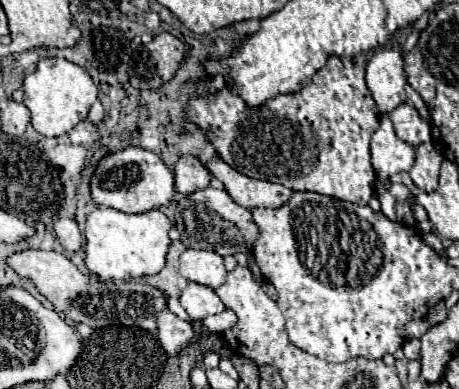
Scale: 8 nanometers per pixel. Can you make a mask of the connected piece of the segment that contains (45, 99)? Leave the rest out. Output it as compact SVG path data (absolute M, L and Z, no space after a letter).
M44 58L32 74L24 78L24 104L32 112L32 126L42 136L60 136L86 120L90 106L98 98L98 88L90 74L66 58Z

